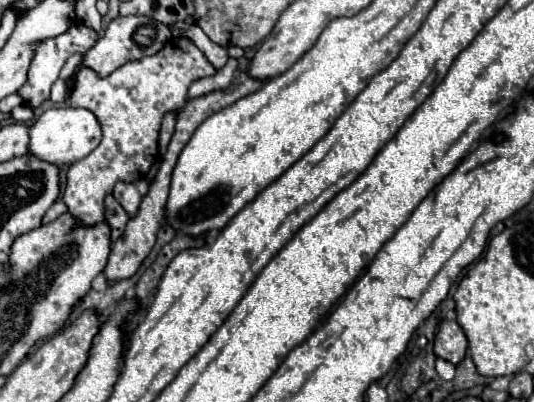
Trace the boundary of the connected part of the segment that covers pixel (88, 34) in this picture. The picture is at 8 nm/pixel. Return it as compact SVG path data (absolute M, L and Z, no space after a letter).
M74 22L70 24L70 28L64 32L64 34L58 34L54 38L46 38L42 42L38 42L36 50L34 50L34 58L30 62L30 68L28 68L28 80L26 84L18 90L18 94L24 98L24 102L30 106L30 108L38 108L44 100L50 98L50 86L58 80L60 76L60 70L62 66L66 64L66 60L76 54L76 52L86 52L88 48L94 46L94 42L98 40L98 34L88 28L86 24L82 22Z

